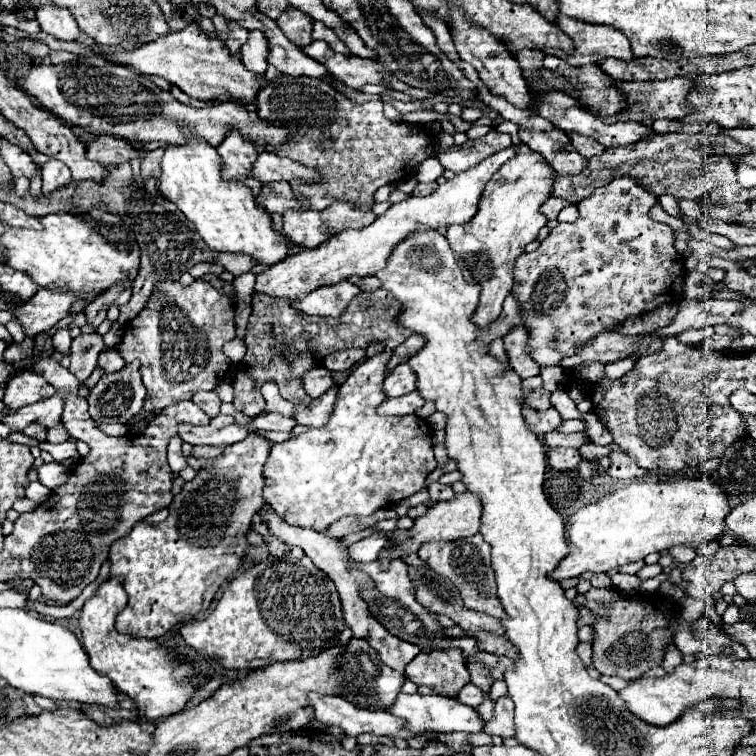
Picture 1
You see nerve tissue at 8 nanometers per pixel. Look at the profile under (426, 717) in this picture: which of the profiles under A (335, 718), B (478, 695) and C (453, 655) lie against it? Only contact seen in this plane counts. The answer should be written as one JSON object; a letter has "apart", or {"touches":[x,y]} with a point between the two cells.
{"A":{"touches":[401,720]},"B":{"touches":[466,704]},"C":{"touches":[449,697]}}

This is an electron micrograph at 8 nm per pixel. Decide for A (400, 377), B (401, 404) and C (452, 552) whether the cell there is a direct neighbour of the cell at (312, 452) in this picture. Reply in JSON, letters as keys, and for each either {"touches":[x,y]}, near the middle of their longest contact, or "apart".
{"A":{"touches":[381,388]},"B":{"touches":[389,414]},"C":"apart"}

